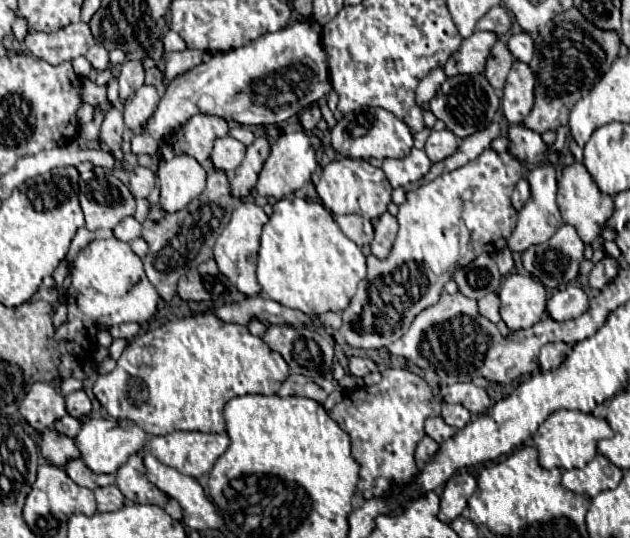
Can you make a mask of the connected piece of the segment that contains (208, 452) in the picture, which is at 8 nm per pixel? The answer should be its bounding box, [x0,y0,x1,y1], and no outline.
[147,431,229,479]

